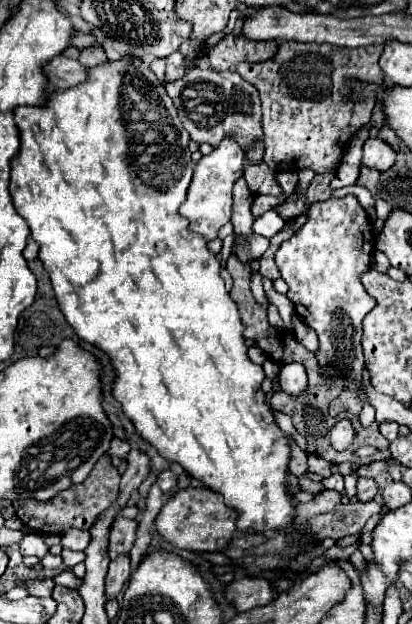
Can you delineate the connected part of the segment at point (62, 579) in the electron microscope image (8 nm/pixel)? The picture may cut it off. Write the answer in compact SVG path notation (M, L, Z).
M71 570L64 571L54 578L57 585L66 586L72 589L78 589L83 579L78 579Z

